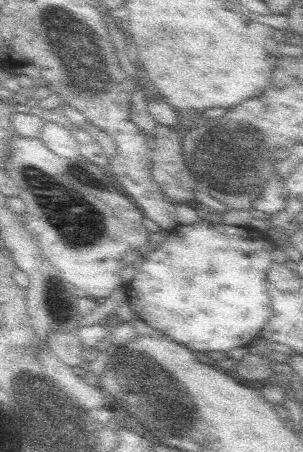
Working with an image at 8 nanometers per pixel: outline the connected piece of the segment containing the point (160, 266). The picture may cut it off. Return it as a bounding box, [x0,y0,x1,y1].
[126,221,277,353]

